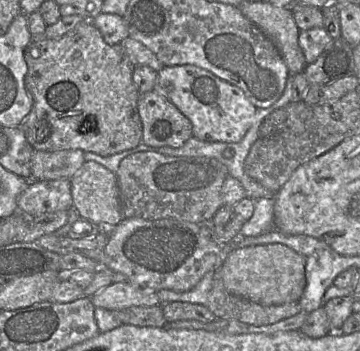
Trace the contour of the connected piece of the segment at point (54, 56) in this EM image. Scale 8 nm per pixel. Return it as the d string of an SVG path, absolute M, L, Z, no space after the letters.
M83 21L59 38L34 38L25 49L28 72L25 87L33 105L21 125L25 136L38 151L81 149L110 156L137 147L143 139L138 112L140 93L133 81L135 63L121 44L109 45L91 21Z

